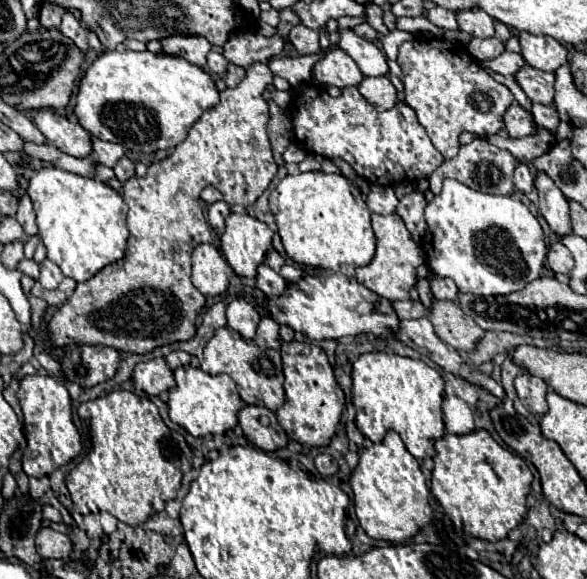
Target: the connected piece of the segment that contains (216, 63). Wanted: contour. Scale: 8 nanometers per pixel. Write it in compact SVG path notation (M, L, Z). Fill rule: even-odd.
M210 52L210 54L208 54L208 68L210 68L212 72L224 74L224 72L226 72L226 66L228 66L228 62L226 62L226 58L224 58L222 54L218 54L218 52Z

